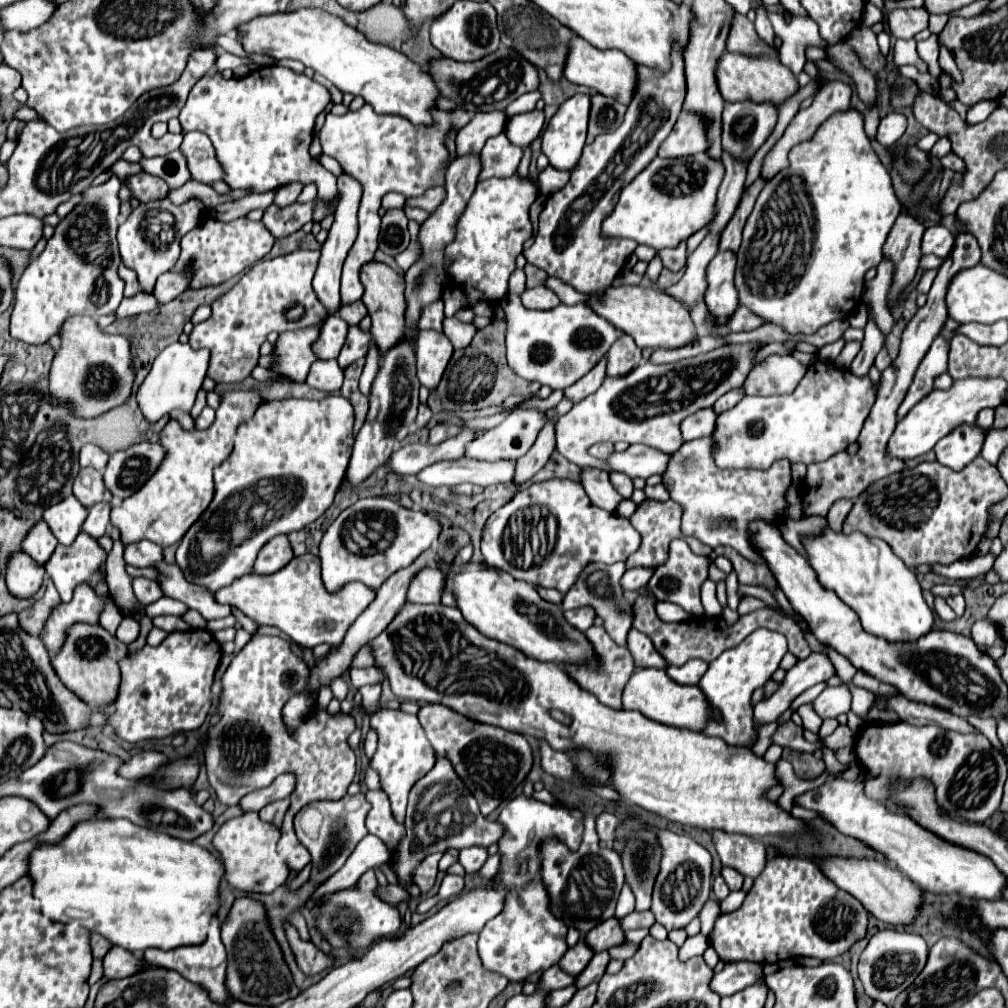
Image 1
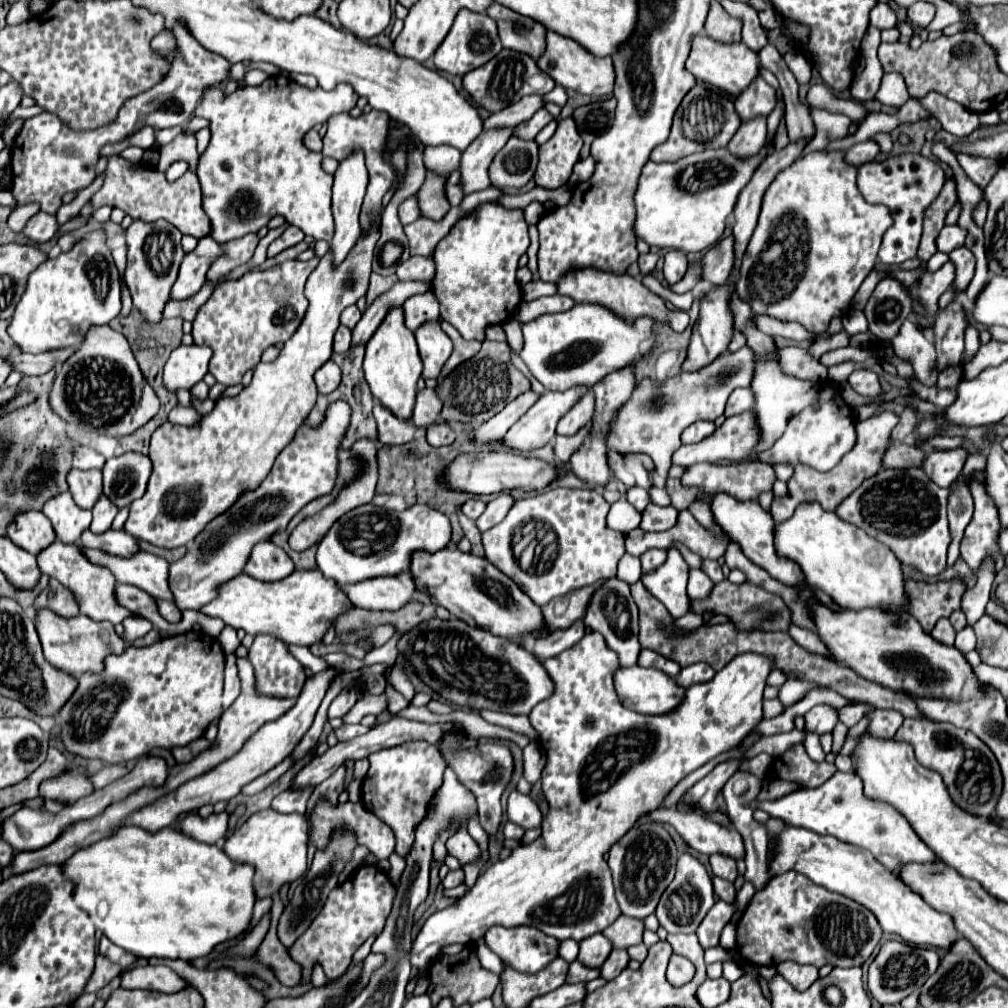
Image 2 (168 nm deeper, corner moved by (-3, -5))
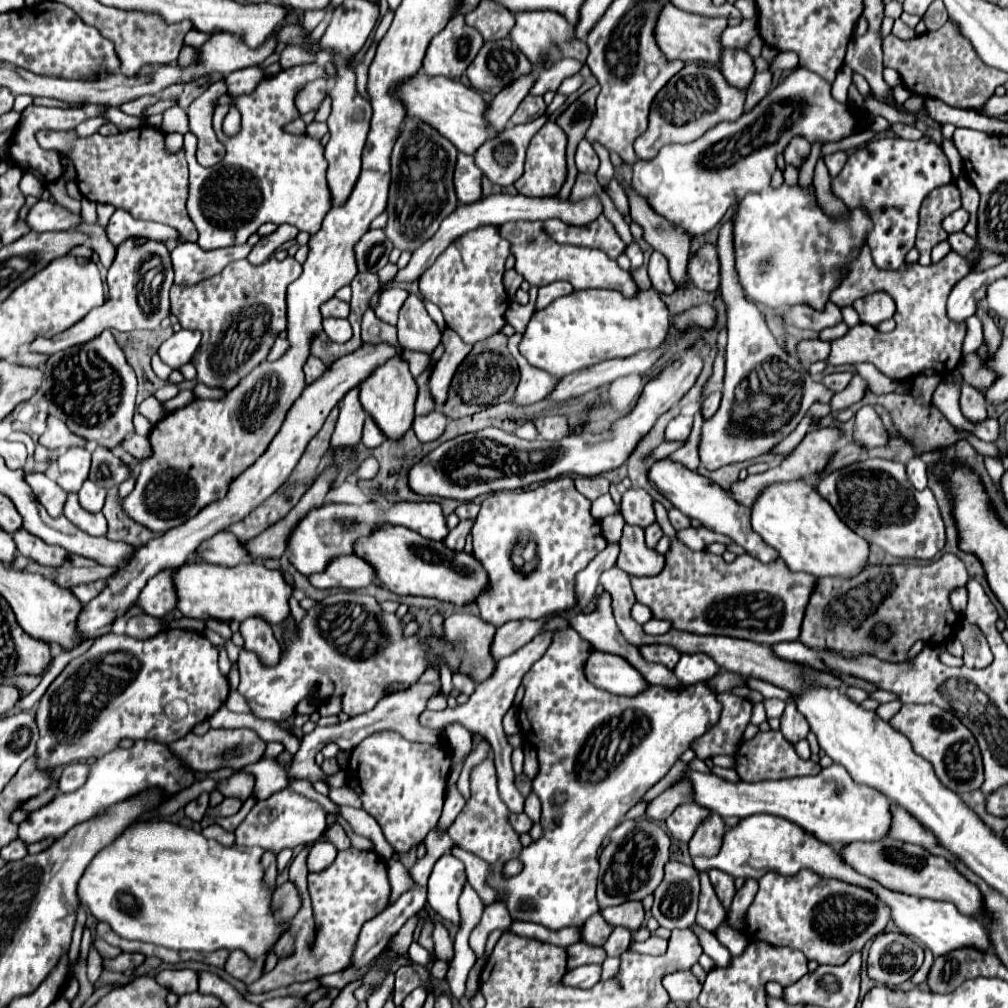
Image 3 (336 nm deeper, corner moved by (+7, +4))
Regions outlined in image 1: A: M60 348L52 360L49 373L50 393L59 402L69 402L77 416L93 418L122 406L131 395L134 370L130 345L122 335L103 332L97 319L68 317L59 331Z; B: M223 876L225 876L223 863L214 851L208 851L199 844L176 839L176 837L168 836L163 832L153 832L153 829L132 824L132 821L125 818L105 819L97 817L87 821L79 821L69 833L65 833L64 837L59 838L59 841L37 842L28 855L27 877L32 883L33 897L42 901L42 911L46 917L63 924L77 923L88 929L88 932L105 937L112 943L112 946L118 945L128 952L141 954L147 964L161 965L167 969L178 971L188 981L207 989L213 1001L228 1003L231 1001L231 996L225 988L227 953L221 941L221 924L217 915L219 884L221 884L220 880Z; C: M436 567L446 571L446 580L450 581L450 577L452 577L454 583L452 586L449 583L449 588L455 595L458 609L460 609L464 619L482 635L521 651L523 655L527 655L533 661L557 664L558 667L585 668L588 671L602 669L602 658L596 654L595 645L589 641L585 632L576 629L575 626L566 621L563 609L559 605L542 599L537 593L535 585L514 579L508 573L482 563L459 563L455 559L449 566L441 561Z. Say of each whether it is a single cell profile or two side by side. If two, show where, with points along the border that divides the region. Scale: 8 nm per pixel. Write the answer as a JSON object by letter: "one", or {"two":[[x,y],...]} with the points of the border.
{"A":"one","B":{"two":[[216,912],[210,917],[208,932],[200,943],[168,949],[149,947],[140,953]]},"C":"one"}

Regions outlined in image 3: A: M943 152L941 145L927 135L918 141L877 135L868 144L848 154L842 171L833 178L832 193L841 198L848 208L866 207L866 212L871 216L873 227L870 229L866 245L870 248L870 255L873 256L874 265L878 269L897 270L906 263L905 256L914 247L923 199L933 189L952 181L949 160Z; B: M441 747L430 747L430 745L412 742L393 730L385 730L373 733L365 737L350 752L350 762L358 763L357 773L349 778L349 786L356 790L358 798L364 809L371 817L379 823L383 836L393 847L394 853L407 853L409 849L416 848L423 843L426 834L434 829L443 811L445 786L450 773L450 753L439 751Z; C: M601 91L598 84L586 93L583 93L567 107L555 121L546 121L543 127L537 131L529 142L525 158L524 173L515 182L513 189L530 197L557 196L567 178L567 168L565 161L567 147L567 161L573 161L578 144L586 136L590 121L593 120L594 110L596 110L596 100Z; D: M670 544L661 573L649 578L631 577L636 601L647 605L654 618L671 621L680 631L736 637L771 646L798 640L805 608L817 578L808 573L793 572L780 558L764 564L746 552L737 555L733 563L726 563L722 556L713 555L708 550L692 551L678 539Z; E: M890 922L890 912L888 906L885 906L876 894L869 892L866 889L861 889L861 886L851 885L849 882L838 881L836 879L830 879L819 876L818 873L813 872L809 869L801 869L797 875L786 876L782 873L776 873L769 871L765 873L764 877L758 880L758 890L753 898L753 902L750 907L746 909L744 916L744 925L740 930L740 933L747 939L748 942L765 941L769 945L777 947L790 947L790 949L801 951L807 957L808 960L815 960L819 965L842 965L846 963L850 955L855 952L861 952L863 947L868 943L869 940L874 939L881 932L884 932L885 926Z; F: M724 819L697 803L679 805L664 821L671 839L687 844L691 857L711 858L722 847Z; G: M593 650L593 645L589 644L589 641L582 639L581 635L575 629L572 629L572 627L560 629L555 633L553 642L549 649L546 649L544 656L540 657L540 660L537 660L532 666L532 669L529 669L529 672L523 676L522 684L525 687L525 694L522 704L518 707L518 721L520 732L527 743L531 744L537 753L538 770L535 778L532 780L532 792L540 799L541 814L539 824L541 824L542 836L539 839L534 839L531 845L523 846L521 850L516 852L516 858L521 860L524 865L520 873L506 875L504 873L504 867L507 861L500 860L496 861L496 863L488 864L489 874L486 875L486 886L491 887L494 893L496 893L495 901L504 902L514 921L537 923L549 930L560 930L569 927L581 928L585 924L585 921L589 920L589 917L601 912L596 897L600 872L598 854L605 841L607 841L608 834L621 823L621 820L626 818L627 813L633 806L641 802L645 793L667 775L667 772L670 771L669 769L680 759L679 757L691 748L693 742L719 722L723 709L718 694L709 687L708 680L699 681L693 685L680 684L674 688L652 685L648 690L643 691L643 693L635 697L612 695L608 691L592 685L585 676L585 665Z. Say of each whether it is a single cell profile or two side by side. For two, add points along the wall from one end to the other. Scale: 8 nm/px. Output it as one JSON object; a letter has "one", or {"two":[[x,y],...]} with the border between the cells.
{"A":"one","B":"one","C":{"two":[[556,121],[556,124],[565,133],[567,146]]},"D":"one","E":"one","F":{"two":[[711,812],[697,825],[687,844]]},"G":"one"}

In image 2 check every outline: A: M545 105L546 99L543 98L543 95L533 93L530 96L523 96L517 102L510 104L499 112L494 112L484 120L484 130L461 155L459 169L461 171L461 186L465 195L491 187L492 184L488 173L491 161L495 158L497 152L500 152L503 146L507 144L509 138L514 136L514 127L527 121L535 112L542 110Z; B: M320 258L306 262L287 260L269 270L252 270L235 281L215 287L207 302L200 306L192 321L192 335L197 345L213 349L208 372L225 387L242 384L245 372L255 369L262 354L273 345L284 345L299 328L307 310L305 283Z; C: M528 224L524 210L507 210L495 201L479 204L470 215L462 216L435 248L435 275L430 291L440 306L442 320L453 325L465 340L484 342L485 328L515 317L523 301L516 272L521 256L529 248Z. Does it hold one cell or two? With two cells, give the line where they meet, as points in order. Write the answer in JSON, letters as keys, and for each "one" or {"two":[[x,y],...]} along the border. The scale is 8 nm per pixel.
{"A":{"two":[[513,127],[492,126],[484,129]]},"B":"one","C":"one"}

